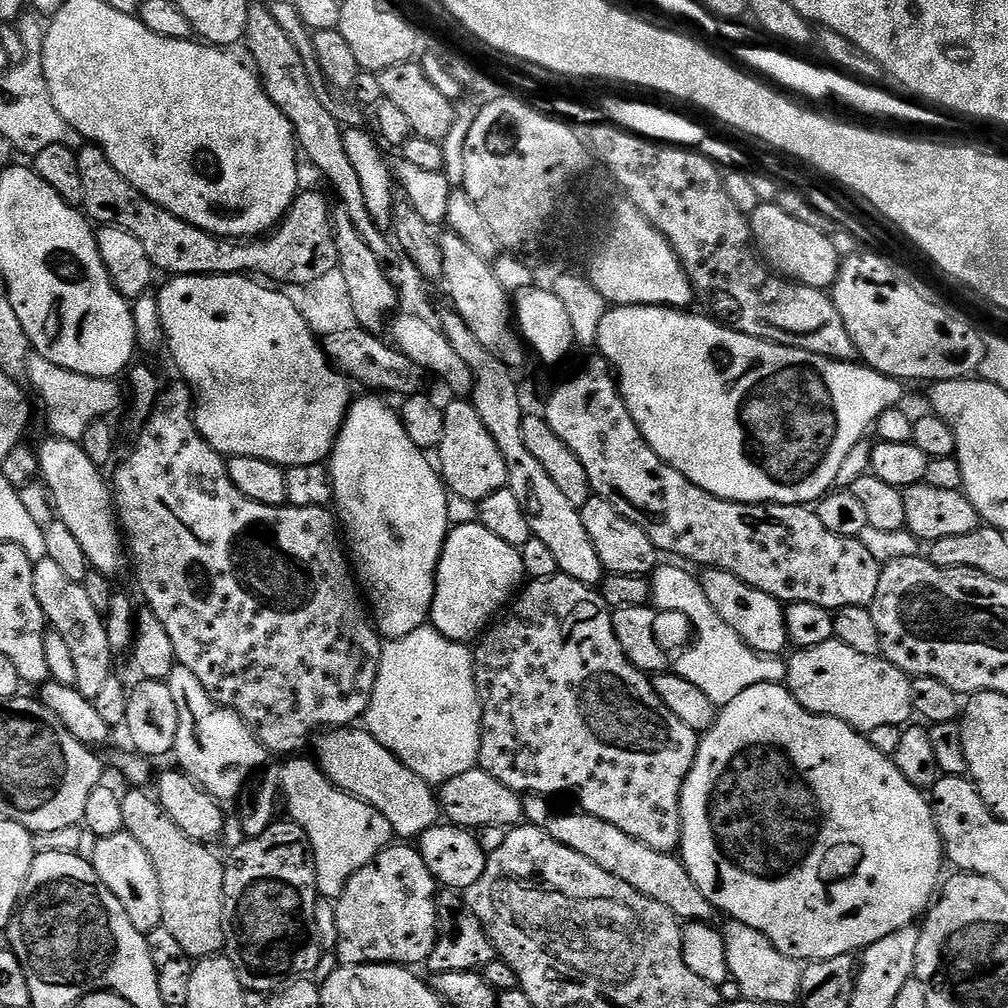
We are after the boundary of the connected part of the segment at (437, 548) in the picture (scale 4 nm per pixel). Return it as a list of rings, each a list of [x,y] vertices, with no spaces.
[[[366,394],[361,398],[353,399],[352,406],[348,410],[348,416],[344,420],[344,424],[340,427],[340,436],[336,440],[336,445],[332,448],[330,457],[330,467],[332,470],[332,481],[334,482],[334,494],[336,495],[335,507],[340,507],[338,512],[338,520],[342,525],[343,531],[346,533],[346,551],[350,557],[350,563],[354,569],[354,575],[358,581],[359,587],[362,589],[363,595],[366,597],[367,603],[370,605],[371,615],[374,617],[374,623],[377,632],[385,641],[397,640],[398,638],[406,638],[406,634],[410,634],[414,630],[425,627],[429,623],[432,614],[432,603],[434,602],[434,594],[436,593],[436,567],[440,565],[440,555],[444,549],[444,544],[448,540],[450,531],[450,523],[448,524],[448,500],[450,501],[450,493],[437,469],[427,460],[425,449],[414,446],[414,442],[410,442],[410,434],[406,434],[406,426],[402,426],[400,421],[400,413],[395,407],[391,408],[384,400],[376,394]]]

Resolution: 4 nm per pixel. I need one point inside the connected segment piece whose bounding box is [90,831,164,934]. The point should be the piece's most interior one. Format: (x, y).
(125, 869)

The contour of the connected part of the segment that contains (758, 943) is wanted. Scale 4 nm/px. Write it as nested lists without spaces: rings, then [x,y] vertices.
[[[728,918],[723,921],[722,931],[726,942],[726,962],[728,975],[742,989],[745,1000],[766,1002],[769,1006],[776,1004],[795,1005],[800,998],[801,965],[786,958],[766,934],[746,926],[742,922]]]

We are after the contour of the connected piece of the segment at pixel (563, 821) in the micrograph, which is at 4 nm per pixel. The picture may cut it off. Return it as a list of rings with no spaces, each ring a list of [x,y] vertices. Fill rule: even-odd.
[[[535,794],[523,797],[523,819],[531,827],[543,828],[554,842],[562,842],[570,850],[582,854],[582,858],[590,858],[594,866],[602,866],[606,874],[614,874],[614,878],[622,878],[634,890],[638,890],[646,898],[666,906],[681,922],[708,922],[714,916],[714,909],[706,898],[702,898],[702,890],[694,886],[690,874],[684,869],[675,855],[659,852],[642,842],[638,838],[630,838],[618,826],[610,826],[610,822],[602,822],[602,818],[589,816],[587,812],[573,810],[573,812],[560,812],[552,816],[552,808],[547,799]]]

